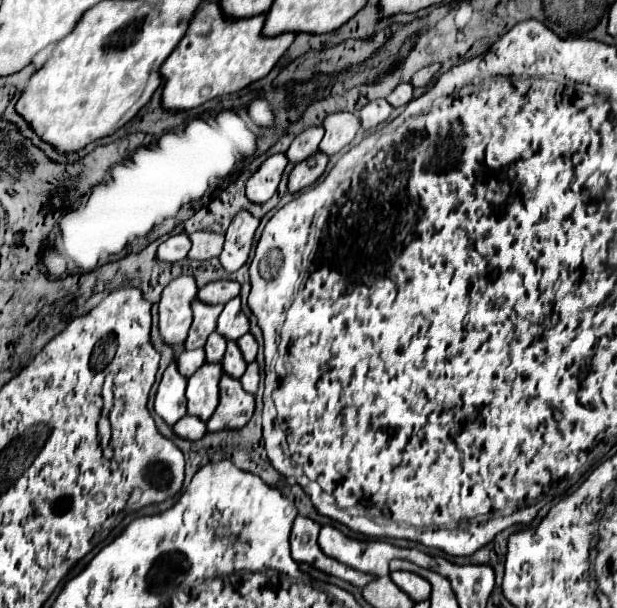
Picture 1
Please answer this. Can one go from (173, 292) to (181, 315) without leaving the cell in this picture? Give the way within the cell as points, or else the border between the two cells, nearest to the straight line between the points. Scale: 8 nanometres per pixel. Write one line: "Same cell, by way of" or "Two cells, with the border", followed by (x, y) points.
Same cell, by way of (175, 305)

